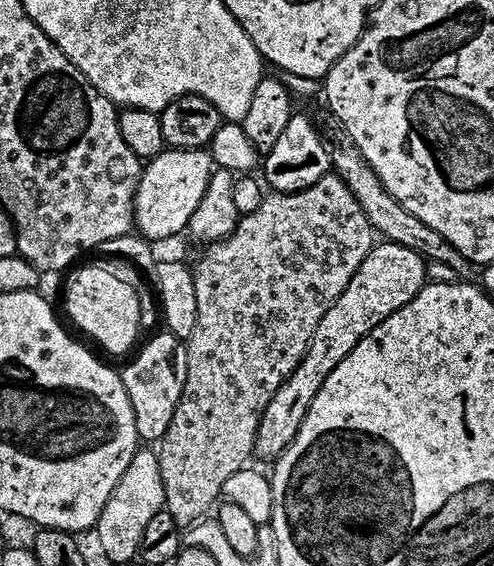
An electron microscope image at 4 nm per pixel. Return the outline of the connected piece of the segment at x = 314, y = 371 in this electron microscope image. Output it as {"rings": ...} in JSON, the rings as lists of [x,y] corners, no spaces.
{"rings":[[[387,240],[377,241],[373,245],[366,260],[358,264],[358,272],[350,276],[350,284],[342,292],[342,296],[338,296],[338,300],[334,300],[334,304],[326,308],[326,316],[318,320],[318,328],[314,328],[314,336],[310,336],[308,350],[302,356],[298,368],[294,368],[282,388],[274,392],[274,400],[266,404],[256,433],[254,454],[257,459],[279,458],[282,451],[296,438],[298,428],[326,376],[330,376],[330,372],[334,372],[334,368],[342,364],[342,360],[354,349],[358,340],[362,340],[362,336],[382,324],[382,320],[386,320],[390,312],[398,312],[402,304],[410,304],[410,300],[414,300],[414,296],[426,284],[427,278],[426,260],[416,250],[402,248],[402,244]]]}

